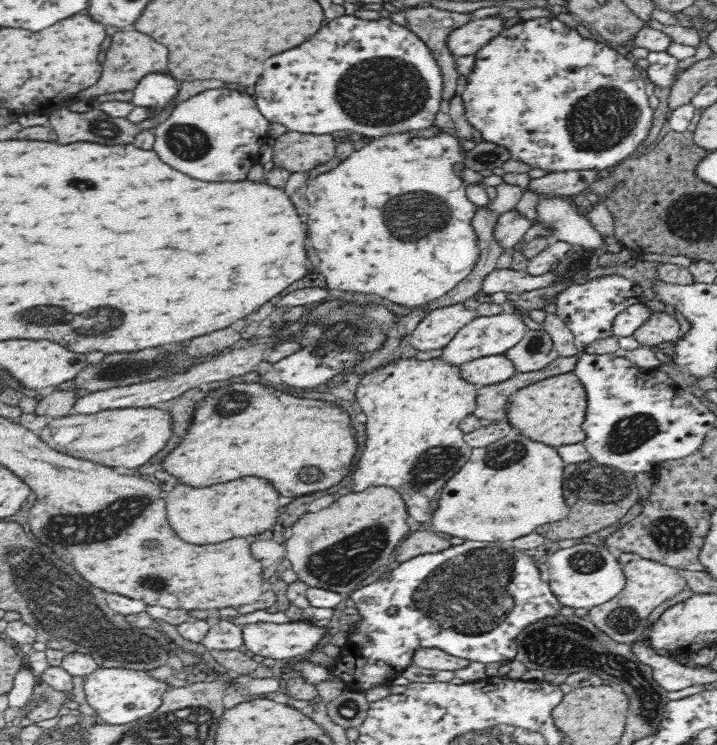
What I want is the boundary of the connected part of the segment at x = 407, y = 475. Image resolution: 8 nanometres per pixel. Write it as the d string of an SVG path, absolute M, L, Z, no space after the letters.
M428 358L426 362L405 359L362 376L357 385L357 402L368 420L364 450L350 476L350 493L388 486L402 498L410 519L419 523L430 521L438 492L472 455L473 448L464 441L465 433L459 425L475 412L477 390L475 385L460 378L458 366L444 364L441 358Z

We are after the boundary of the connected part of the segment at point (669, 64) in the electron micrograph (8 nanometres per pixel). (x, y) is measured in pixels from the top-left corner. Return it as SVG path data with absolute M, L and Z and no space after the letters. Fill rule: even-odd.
M650 52L647 59L650 61L650 66L647 68L650 82L661 90L666 88L671 90L683 72L678 66L681 61L668 52Z

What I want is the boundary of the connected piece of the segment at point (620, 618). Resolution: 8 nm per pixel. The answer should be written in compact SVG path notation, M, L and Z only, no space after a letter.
M651 560L630 561L622 568L626 577L624 590L612 600L591 608L588 615L590 622L595 624L596 628L604 632L606 636L620 644L631 645L633 642L638 641L640 634L644 632L650 612L656 606L660 606L662 602L666 602L676 594L684 592L687 589L687 584L674 567L652 562Z

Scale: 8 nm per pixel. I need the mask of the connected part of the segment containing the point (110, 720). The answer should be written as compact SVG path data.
M98 667L98 670L84 677L82 686L85 699L93 708L95 715L100 718L102 723L110 725L124 725L134 722L139 718L144 718L160 708L162 695L171 687L160 680L155 680L146 671L126 670L124 667Z

